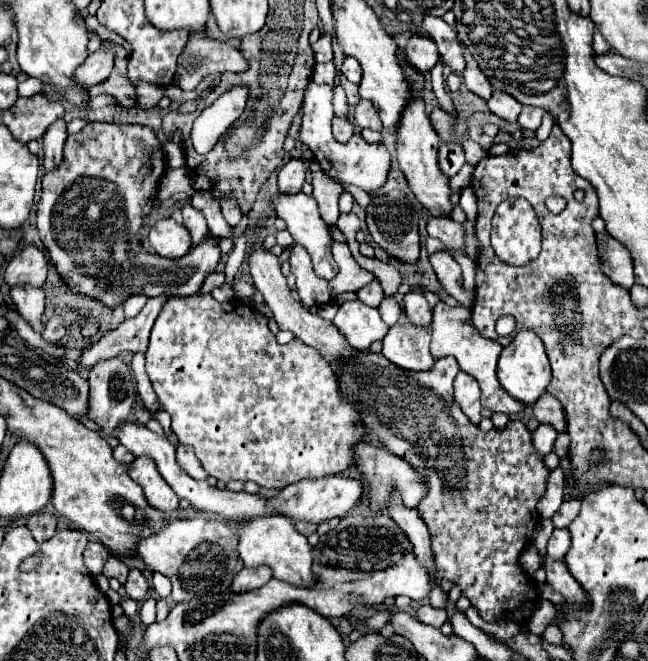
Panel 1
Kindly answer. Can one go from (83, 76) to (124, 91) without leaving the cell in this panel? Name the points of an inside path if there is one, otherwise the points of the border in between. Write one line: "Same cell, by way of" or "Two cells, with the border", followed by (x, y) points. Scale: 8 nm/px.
Two cells, with the border (90, 89), (94, 85), (97, 85), (98, 83), (105, 81), (111, 75), (111, 72), (115, 67), (116, 60), (116, 52), (114, 47)

